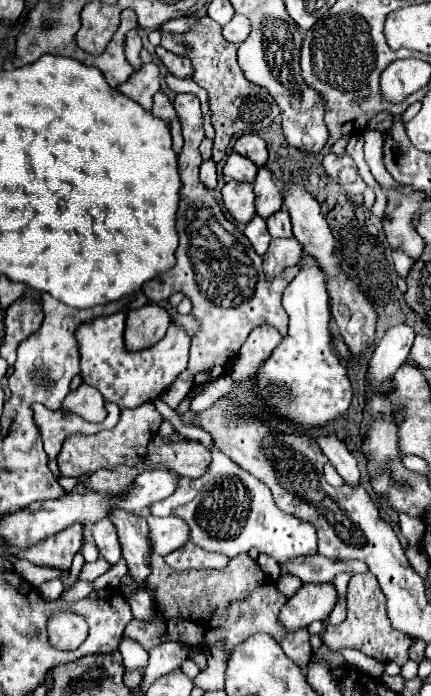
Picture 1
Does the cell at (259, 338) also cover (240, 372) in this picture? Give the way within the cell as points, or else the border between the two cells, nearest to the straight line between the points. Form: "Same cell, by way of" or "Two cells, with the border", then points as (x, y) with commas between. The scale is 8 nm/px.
Same cell, by way of (242, 370)

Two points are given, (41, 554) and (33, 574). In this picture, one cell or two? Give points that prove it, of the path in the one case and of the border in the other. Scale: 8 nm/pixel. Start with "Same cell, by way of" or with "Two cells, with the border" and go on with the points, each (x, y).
Two cells, with the border (19, 559), (27, 559), (29, 560), (29, 562), (32, 562), (37, 566), (48, 566), (49, 568), (67, 570)

